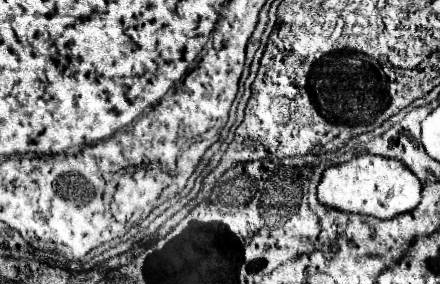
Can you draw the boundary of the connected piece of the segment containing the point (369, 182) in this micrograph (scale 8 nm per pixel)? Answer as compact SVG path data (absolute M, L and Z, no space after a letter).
M362 154L352 158L350 162L326 168L318 184L320 204L346 214L364 214L382 220L390 220L398 214L412 212L420 204L420 194L420 180L412 172L408 172L408 168L402 162L374 154Z

